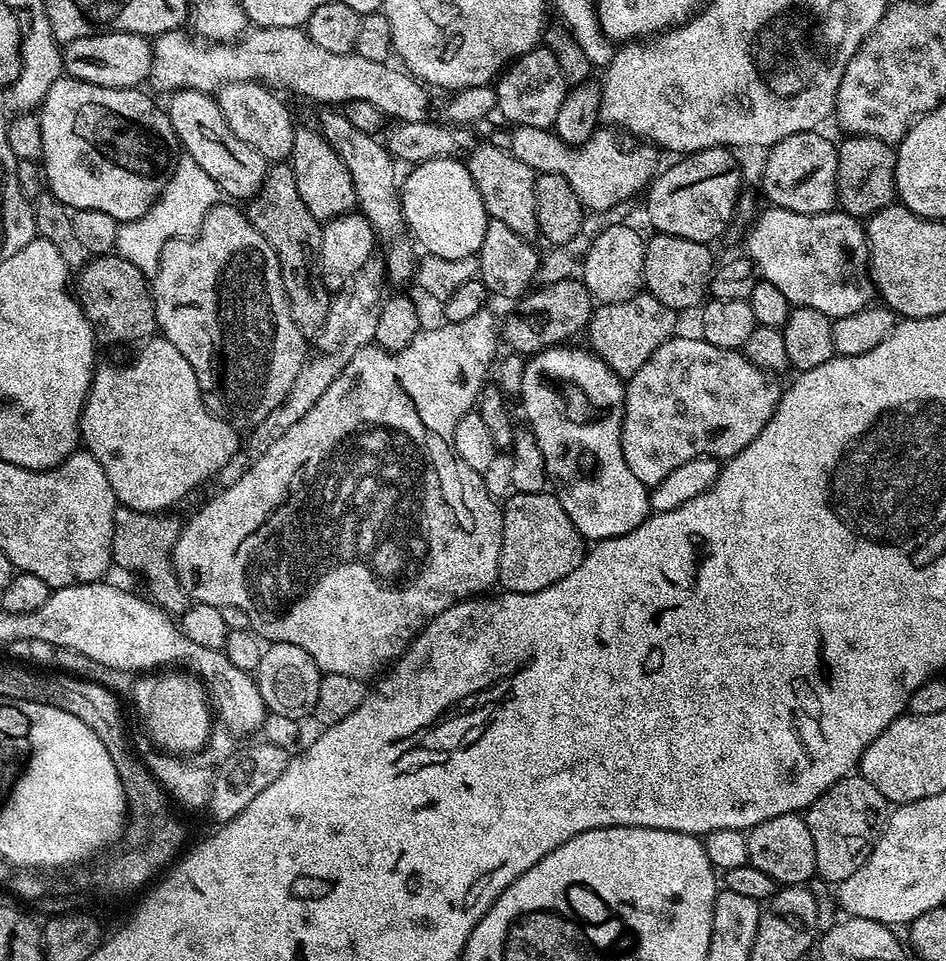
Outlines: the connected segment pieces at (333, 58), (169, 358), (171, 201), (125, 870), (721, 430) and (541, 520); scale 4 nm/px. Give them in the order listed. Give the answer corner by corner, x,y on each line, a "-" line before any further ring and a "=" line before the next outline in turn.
303,27
298,28
258,28
240,37
235,42
218,44
193,38
187,31
161,32
152,40
152,75
153,84
163,94
179,92
181,88
193,88
199,92
215,93
222,84
230,82
257,81
273,89
285,88
288,92
297,92
308,100
317,100
320,106
343,106
350,100
370,102
370,106
378,106
384,117
399,122
422,122
429,119
428,92
421,81
409,74
403,67
391,68
388,62
370,62
370,58
362,58
355,50
346,54
334,54
318,46
314,38
308,36
=
153,338
141,348
144,349
133,358
132,365
119,368
108,364
95,369
80,415
80,438
86,451
98,458
110,482
110,490
114,490
117,505
139,512
162,512
171,509
171,504
178,503
203,480
211,481
240,449
242,440
236,437
239,436
237,429
204,405
198,378
190,362
178,354
178,346
163,338
=
186,154
181,155
168,178
168,185
164,187
150,211
142,218
125,220
117,227
115,255
126,258
126,262
134,262
134,266
138,266
138,270
145,274
155,273
162,246
166,246
166,242
171,240
195,236
206,214
218,203
221,196
221,190
214,178
210,178
210,174
206,174
206,170
198,166
198,162
194,162
=
52,674
52,700
56,700
56,706
62,710
74,714
74,718
82,718
82,722
86,722
86,726
90,726
90,730
102,738
102,746
110,750
110,758
114,758
114,766
124,784
128,821
122,837
120,860
116,860
116,888
130,888
136,894
147,880
155,881
181,855
185,847
184,828
172,813
173,801
152,776
152,768
144,765
128,749
124,716
120,713
116,696
113,689
95,684
93,680
81,680
71,674
=
672,335
662,342
646,362
642,370
627,377
624,389
624,417
622,418
622,454
630,474
638,482
649,486
660,484
671,472
684,468
695,456
717,456
727,462
737,456
770,422
774,410
780,404
782,384
775,375
762,371
751,364
743,351
722,346
710,346
699,335
=
551,491
522,494
512,492
503,501
502,554
498,584
506,592
537,592
554,586
582,562
586,541
562,510
562,502

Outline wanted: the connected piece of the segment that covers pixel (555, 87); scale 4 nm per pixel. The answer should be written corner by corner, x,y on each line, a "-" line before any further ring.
537,46
531,48
526,54
522,54
521,56
516,57
515,60
512,61
511,64
505,67
504,71
500,73
498,79
494,84
494,91
496,94
496,106
495,111
497,113
501,112
502,115
505,116
506,119
509,120
509,125
515,126
517,124
525,124
526,126
532,126
534,128
546,128
551,129
553,125
556,123
556,119
558,118
558,110
562,107
562,102
566,98
566,94
568,93
570,85
568,83
568,79
564,77
562,74
562,70
558,66
558,58
548,49
546,46

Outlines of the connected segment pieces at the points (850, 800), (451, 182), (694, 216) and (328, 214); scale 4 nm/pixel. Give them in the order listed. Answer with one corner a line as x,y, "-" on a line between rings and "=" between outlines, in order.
849,774
830,785
806,810
810,838
814,838
816,876
829,880
832,886
839,886
843,880
850,878
850,874
854,874
854,870
858,870
858,866
866,862
878,838
884,833
884,823
888,820
889,811
889,801
882,794
878,794
878,790
874,790
874,786
870,786
870,782
866,782
862,775
=
447,156
415,165
402,183
400,204
404,207
404,223
409,233
419,247
420,244
424,247
423,251
427,255
438,258
466,258
479,253
490,217
478,194
478,186
474,186
474,178
463,159
=
707,148
701,152
685,155
677,164
661,171
646,189
648,196
648,220
656,232
665,232
678,238
690,238
690,242
711,245
728,228
732,215
737,215
740,189
740,168
731,151
727,148
=
297,127
290,163
294,170
294,182
298,182
298,194
302,202
306,202
306,210
310,210
316,220
327,222
349,215
357,207
356,195
350,170
346,170
342,158
338,158
330,142
326,142
323,132
312,128

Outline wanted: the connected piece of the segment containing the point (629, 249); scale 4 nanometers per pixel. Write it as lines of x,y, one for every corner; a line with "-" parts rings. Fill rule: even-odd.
614,223
610,229
598,234
586,254
582,265
582,279
590,290
593,301
600,304
621,304
634,298
644,288
644,246
645,237
635,232
631,223

